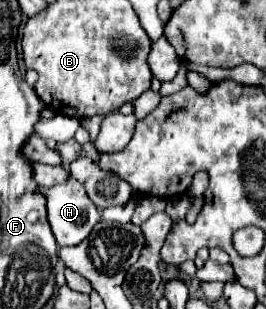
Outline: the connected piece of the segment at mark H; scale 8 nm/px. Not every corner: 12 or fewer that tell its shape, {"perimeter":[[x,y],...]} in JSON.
{"perimeter":[[75,179],[51,189],[47,219],[59,247],[81,243],[101,219]]}

